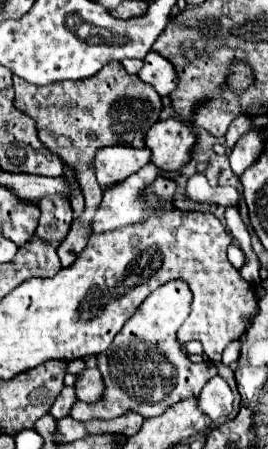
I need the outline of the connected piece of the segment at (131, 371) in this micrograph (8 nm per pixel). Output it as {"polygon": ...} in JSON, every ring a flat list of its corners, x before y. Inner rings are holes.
{"polygon":[[167,281,155,289,135,311,135,317,131,317,131,321,127,321,115,335,111,347,97,355,97,365,107,387,103,399,99,403,77,401,71,411,73,419,109,421,123,415,127,409,133,409,143,417,155,417,177,401,199,397,203,385,217,375,217,367,211,361,191,363,187,351,177,343,175,333,189,317,189,313,191,289,185,281]]}

